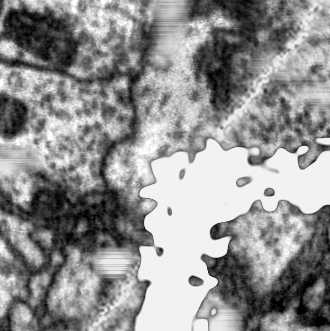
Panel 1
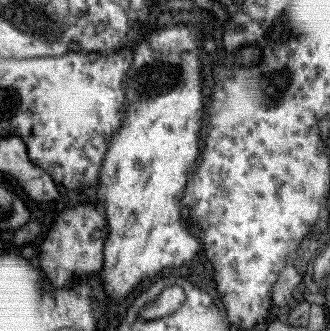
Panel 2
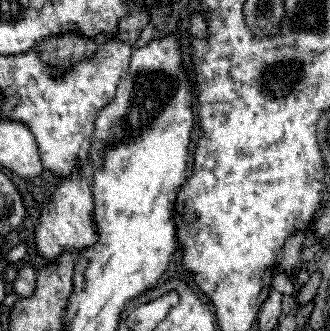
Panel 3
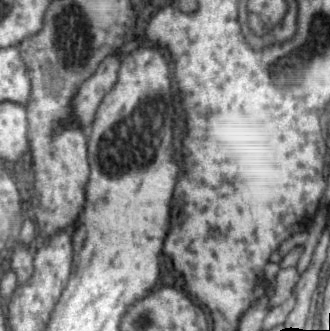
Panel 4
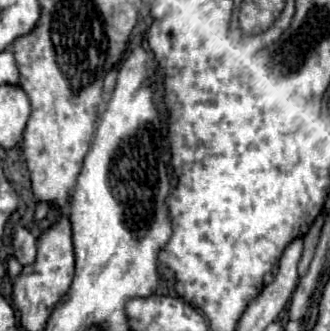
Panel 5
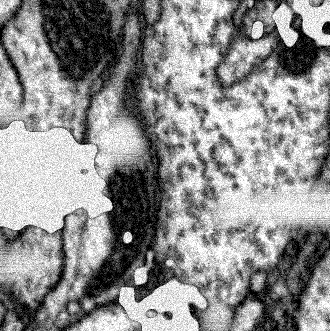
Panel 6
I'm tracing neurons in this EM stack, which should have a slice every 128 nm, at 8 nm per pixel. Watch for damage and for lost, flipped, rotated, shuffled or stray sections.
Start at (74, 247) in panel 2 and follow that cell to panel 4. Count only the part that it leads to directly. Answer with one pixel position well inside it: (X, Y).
(80, 31)

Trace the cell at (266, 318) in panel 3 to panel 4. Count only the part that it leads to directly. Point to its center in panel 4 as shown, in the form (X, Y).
(286, 281)

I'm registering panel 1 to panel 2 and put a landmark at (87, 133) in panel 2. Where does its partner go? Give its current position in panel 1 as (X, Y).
(82, 140)

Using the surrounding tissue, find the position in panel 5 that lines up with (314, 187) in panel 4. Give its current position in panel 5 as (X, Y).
(319, 191)

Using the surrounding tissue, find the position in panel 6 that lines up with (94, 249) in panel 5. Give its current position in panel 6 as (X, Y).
(89, 245)

